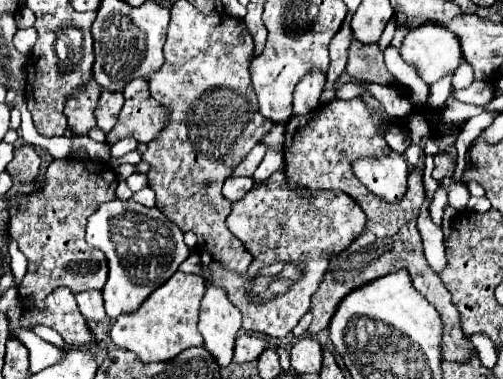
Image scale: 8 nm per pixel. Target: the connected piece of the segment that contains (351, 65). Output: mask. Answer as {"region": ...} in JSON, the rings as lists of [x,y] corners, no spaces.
{"region":[[[352,41],[350,51],[348,51],[346,73],[360,83],[378,83],[378,85],[394,87],[398,91],[404,89],[394,79],[394,75],[384,67],[384,57],[382,57],[382,51],[376,43],[362,45],[360,41]]]}

